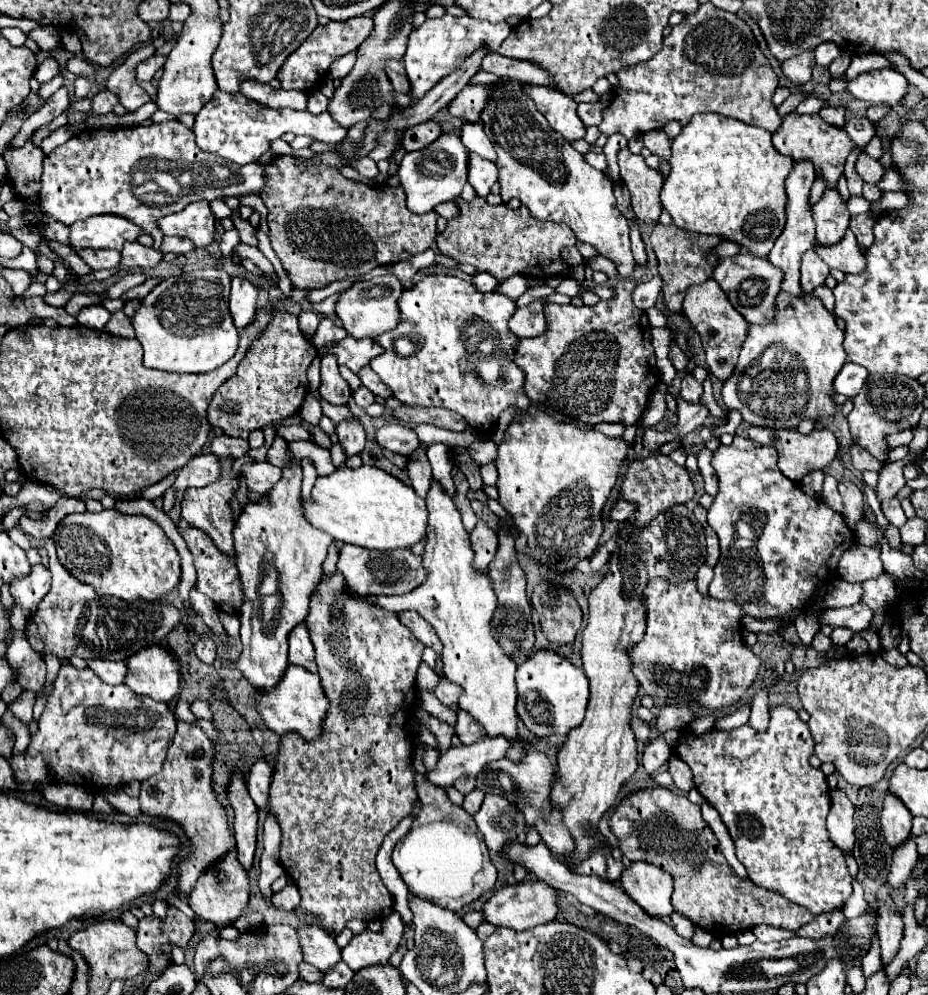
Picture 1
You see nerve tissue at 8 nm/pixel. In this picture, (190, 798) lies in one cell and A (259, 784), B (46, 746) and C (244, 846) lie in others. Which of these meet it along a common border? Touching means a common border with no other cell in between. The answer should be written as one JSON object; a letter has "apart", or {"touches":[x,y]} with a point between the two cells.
{"A":"apart","B":{"touches":[165,756]},"C":{"touches":[233,837]}}

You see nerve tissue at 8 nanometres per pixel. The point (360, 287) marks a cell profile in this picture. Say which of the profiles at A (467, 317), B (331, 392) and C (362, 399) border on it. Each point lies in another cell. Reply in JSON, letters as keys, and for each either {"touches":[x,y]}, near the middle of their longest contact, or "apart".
{"A":{"touches":[398,314]},"B":"apart","C":"apart"}

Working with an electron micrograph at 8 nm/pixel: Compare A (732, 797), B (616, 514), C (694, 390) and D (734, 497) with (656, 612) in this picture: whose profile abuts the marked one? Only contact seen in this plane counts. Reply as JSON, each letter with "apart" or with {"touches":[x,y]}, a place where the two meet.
{"A":{"touches":[681,703]},"B":"apart","C":"apart","D":{"touches":[727,601]}}

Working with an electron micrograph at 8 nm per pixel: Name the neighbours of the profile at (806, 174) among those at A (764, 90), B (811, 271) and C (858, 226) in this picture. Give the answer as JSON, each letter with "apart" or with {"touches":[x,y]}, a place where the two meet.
{"A":"apart","B":{"touches":[799,268]},"C":"apart"}

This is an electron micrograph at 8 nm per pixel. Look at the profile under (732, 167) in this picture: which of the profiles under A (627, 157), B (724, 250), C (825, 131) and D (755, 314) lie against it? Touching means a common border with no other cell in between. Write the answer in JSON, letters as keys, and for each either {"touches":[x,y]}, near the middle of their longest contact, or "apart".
{"A":{"touches":[660,193]},"B":{"touches":[733,242]},"C":{"touches":[778,151]},"D":{"touches":[757,255]}}

